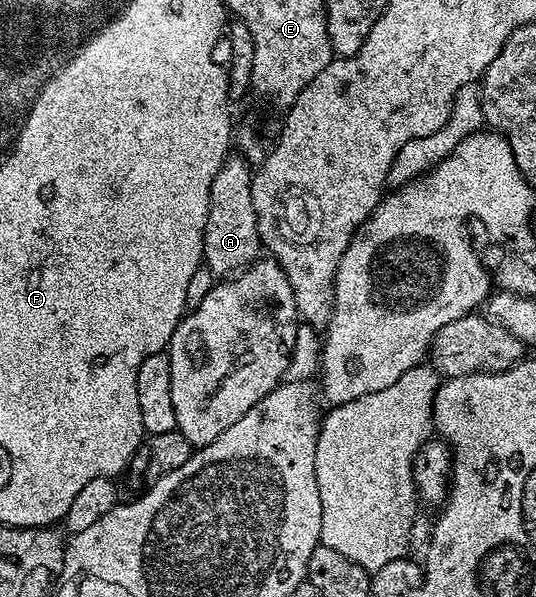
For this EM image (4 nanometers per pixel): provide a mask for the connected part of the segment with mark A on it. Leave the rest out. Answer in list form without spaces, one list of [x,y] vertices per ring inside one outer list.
[[[240,155],[225,158],[211,183],[209,196],[209,221],[205,225],[205,255],[203,265],[210,269],[214,278],[229,279],[248,269],[258,260],[263,246],[257,230],[257,216],[251,199],[251,183],[254,170],[250,162]]]

